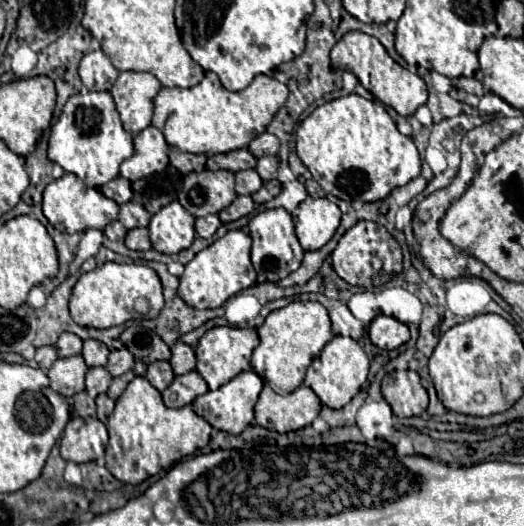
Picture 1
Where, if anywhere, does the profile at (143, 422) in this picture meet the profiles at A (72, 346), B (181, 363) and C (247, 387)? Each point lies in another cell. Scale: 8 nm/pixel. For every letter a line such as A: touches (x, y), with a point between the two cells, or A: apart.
A: apart
B: apart
C: touches (201, 416)

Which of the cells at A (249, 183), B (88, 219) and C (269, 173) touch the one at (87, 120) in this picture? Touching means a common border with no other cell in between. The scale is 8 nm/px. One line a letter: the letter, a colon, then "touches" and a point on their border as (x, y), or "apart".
A: apart
B: touches (81, 180)
C: apart

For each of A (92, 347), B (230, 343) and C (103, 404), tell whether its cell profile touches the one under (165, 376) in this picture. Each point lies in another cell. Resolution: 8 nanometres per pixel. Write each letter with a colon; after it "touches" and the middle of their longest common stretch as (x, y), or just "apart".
A: apart
B: apart
C: apart

